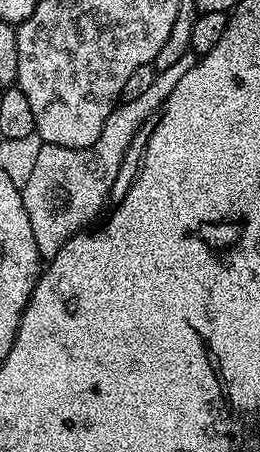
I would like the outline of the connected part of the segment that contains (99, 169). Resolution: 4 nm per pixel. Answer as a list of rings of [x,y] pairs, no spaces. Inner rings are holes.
[[[192,51],[183,53],[183,57],[178,57],[168,69],[154,74],[150,87],[140,97],[118,102],[103,125],[103,133],[90,147],[67,149],[54,143],[42,143],[35,170],[27,185],[21,188],[21,200],[27,209],[31,233],[35,233],[35,245],[42,260],[53,259],[70,237],[86,230],[94,222],[92,219],[102,214],[135,133],[139,133],[149,116],[171,97],[171,89],[179,85],[186,73],[195,69],[197,61],[198,56]]]

